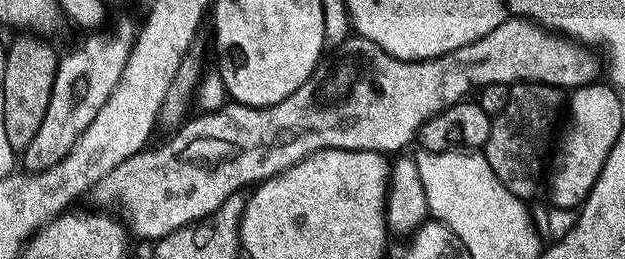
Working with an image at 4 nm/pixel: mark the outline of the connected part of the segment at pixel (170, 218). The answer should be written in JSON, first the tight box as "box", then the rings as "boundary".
{"box":[91,18,597,242],"boundary":[[[513,18],[511,20],[503,20],[498,26],[494,26],[494,30],[490,30],[490,34],[482,34],[482,38],[478,38],[474,42],[470,42],[466,46],[458,46],[458,50],[450,50],[441,56],[435,56],[433,60],[399,60],[390,54],[386,54],[386,50],[382,50],[382,46],[378,46],[374,42],[370,42],[364,36],[355,34],[349,35],[347,40],[343,40],[341,44],[335,45],[316,65],[315,70],[306,78],[306,82],[302,83],[298,89],[294,90],[289,97],[283,98],[276,105],[266,106],[265,108],[252,108],[250,105],[238,104],[235,102],[225,103],[223,108],[219,108],[216,112],[200,112],[196,117],[185,119],[183,123],[175,129],[176,132],[169,138],[165,144],[160,144],[156,149],[145,150],[134,154],[130,158],[126,158],[126,162],[122,162],[118,166],[114,166],[114,170],[110,170],[110,174],[103,176],[96,187],[92,189],[91,199],[97,200],[97,205],[108,206],[104,204],[112,204],[115,200],[120,200],[120,208],[124,211],[123,219],[126,221],[127,227],[130,229],[131,235],[145,236],[148,242],[155,242],[162,239],[166,234],[170,234],[174,230],[178,230],[182,226],[186,226],[190,222],[194,222],[198,218],[206,218],[206,214],[210,214],[214,210],[218,210],[218,206],[222,206],[222,202],[226,202],[226,198],[230,198],[236,192],[244,192],[249,186],[255,186],[263,181],[269,180],[271,176],[277,176],[280,172],[285,172],[290,166],[294,166],[298,162],[302,162],[309,156],[311,152],[321,152],[322,150],[366,150],[367,152],[383,152],[385,154],[400,154],[405,151],[404,148],[408,143],[417,139],[421,125],[429,120],[434,114],[438,114],[442,110],[446,110],[450,106],[454,106],[459,100],[465,99],[469,95],[468,92],[479,90],[490,86],[491,84],[549,84],[561,90],[571,90],[581,88],[583,84],[593,83],[597,79],[596,76],[596,60],[591,56],[593,53],[589,51],[585,45],[569,40],[555,31],[543,28],[542,25],[534,20],[526,20],[523,18]]]}

